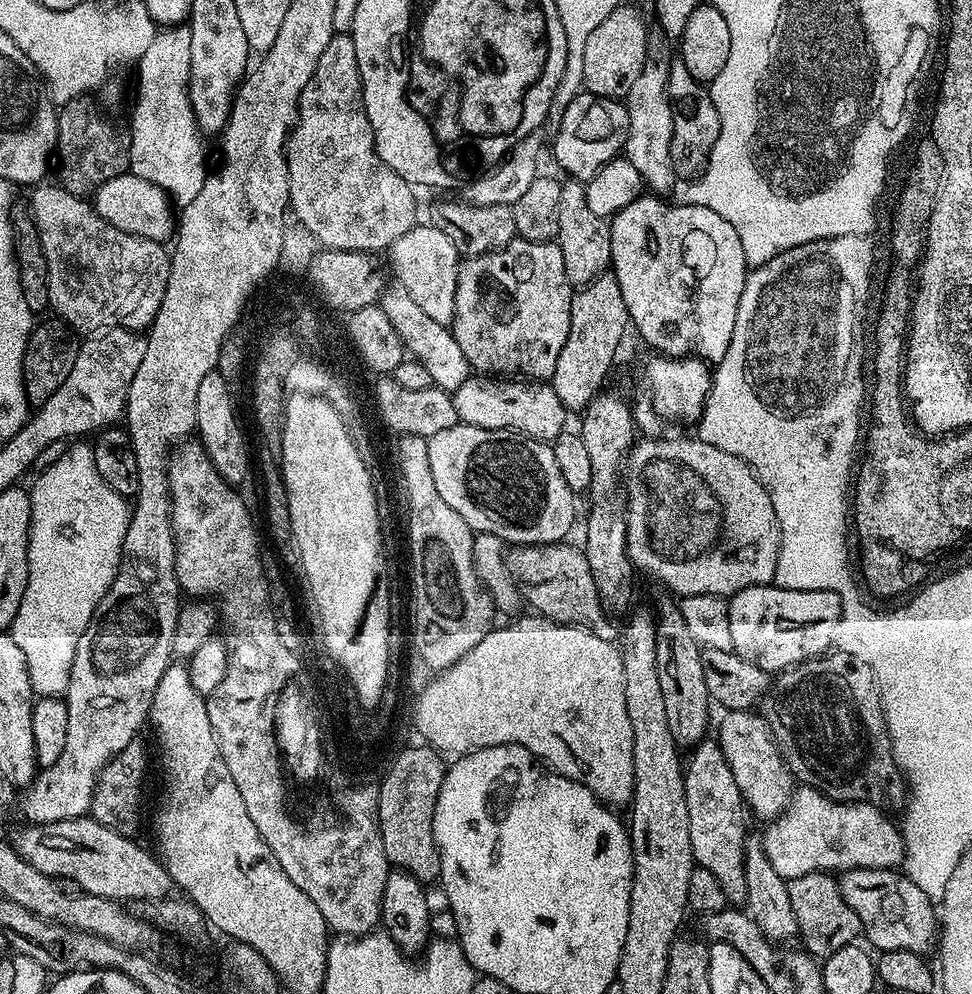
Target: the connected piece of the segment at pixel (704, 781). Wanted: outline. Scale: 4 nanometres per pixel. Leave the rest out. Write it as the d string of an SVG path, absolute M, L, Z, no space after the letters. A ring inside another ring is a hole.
M705 738L687 753L684 764L684 789L686 790L686 814L690 814L690 846L693 861L699 867L710 870L714 878L718 878L722 890L726 890L726 898L729 902L736 906L743 905L746 898L746 870L744 869L746 805L738 790L738 782L734 782L734 774L730 774L730 766L715 739Z

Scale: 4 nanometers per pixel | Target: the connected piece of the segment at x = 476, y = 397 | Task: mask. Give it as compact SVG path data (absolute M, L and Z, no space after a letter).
M470 374L462 386L452 393L452 402L459 423L486 430L521 432L535 440L551 442L565 431L566 413L551 383L523 378L497 378L492 374Z

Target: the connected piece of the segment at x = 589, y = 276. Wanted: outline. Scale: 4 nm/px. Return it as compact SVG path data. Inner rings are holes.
M565 179L558 194L558 230L554 241L562 250L562 262L566 266L566 278L573 286L583 286L609 271L610 223L605 217L594 214L584 197L584 184L579 180Z

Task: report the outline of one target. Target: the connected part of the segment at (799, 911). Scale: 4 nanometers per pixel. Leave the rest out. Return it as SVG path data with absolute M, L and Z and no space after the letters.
M826 872L802 874L802 878L788 881L788 889L794 918L798 918L798 933L802 940L804 936L804 951L823 958L834 954L834 950L842 950L842 946L861 939L858 914L854 914L854 910L850 910L850 906L846 904L846 898L842 898L842 890L835 875Z

